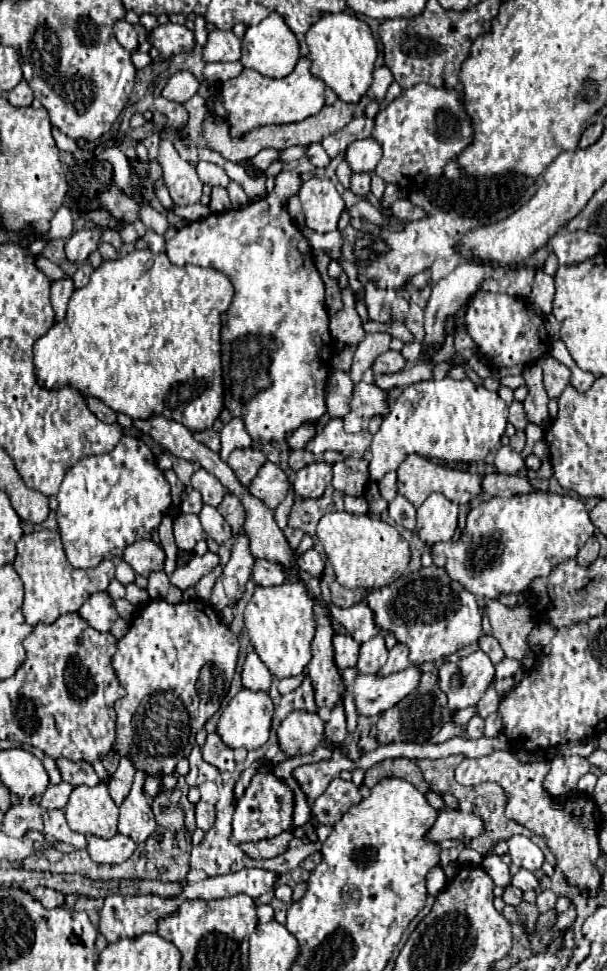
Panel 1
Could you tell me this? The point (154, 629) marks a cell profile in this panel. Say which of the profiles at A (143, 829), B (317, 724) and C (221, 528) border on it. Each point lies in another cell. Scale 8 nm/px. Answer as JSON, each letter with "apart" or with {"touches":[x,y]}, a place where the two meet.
{"A":{"touches":[143,771]},"B":"apart","C":"apart"}

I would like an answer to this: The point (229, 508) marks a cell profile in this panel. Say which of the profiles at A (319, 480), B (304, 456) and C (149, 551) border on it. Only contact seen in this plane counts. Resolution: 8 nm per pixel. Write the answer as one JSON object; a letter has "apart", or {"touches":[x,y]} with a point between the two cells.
{"A":"apart","B":"apart","C":"apart"}

